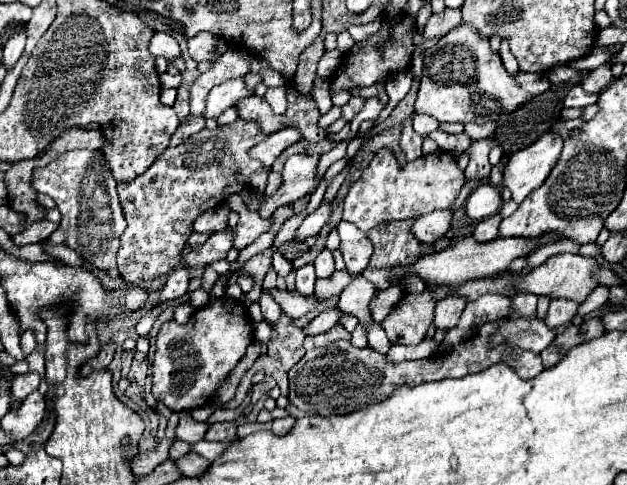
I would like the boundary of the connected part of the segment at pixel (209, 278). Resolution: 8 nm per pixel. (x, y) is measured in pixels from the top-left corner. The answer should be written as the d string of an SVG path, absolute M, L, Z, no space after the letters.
M206 266L206 268L204 268L204 274L202 274L202 286L200 286L200 288L210 294L212 286L216 284L216 280L218 280L218 274L216 274L210 266Z

